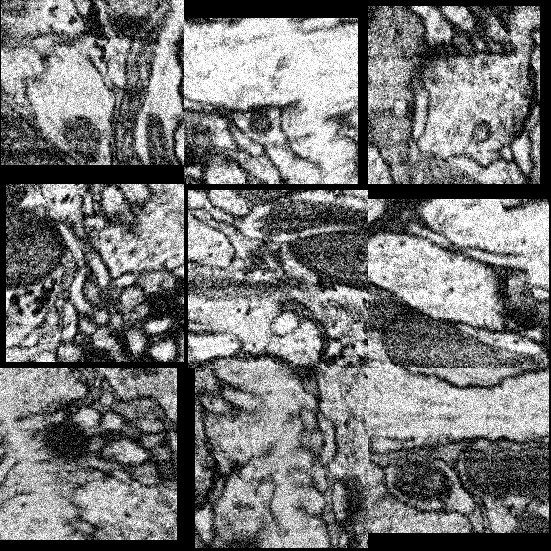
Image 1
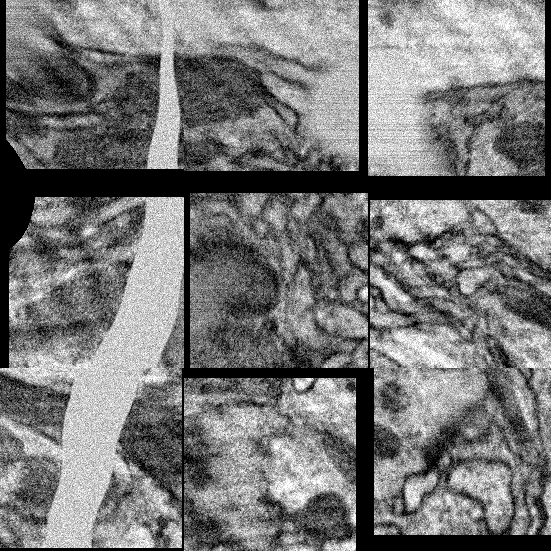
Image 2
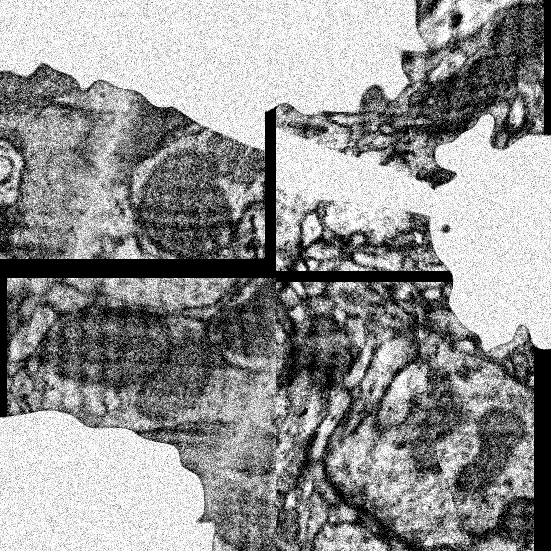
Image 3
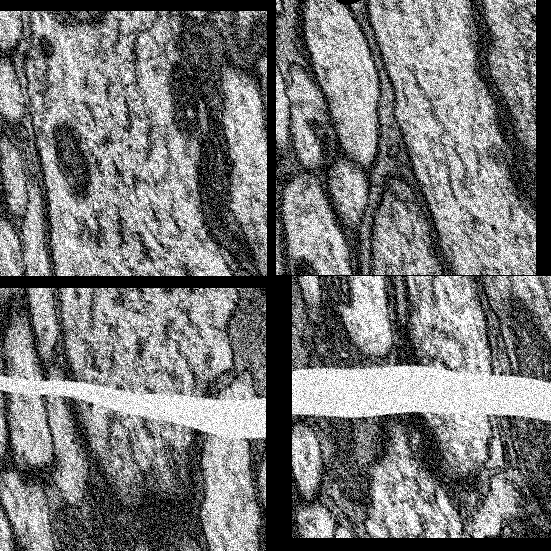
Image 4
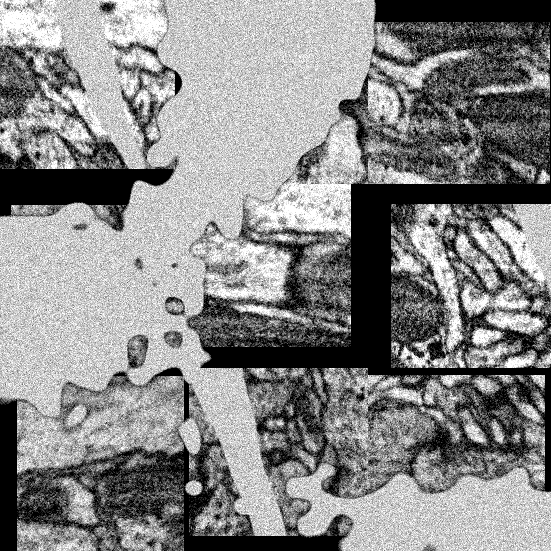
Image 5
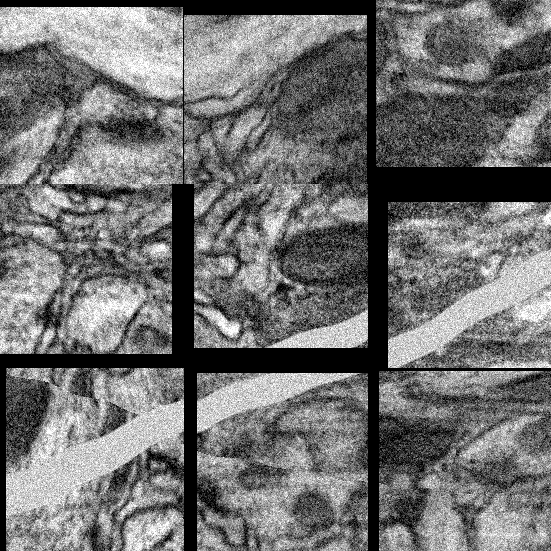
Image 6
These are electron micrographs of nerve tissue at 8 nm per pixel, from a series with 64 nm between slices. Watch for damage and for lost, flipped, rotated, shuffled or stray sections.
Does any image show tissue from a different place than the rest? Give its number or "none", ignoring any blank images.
4

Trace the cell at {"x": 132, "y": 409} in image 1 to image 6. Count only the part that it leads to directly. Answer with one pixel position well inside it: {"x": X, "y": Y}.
{"x": 5, "y": 205}

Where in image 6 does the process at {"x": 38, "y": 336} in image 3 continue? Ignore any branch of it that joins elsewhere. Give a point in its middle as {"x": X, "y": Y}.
{"x": 247, "y": 121}

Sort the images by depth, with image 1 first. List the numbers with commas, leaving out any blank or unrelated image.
1, 5, 6, 2, 3

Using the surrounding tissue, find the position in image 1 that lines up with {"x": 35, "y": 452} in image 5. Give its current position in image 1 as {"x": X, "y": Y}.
{"x": 398, "y": 434}

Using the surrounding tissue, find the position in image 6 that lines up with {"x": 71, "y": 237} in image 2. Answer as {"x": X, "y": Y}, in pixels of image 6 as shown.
{"x": 491, "y": 231}

